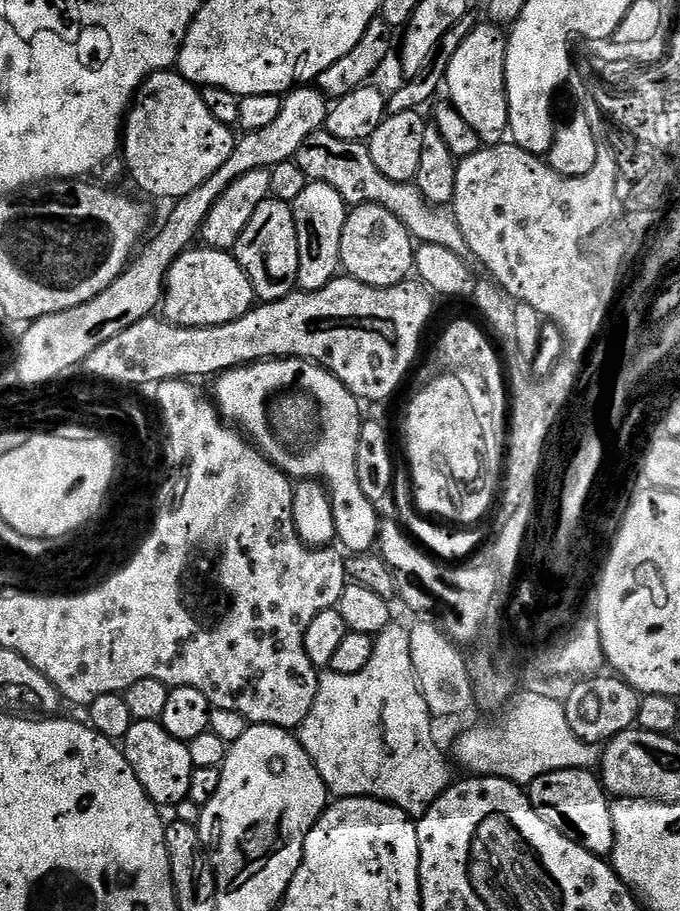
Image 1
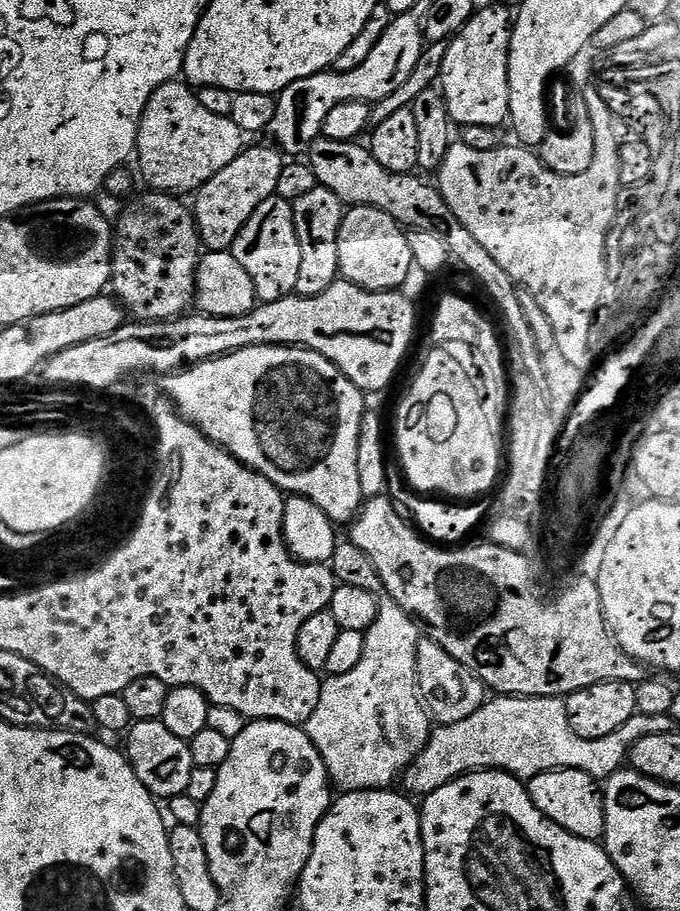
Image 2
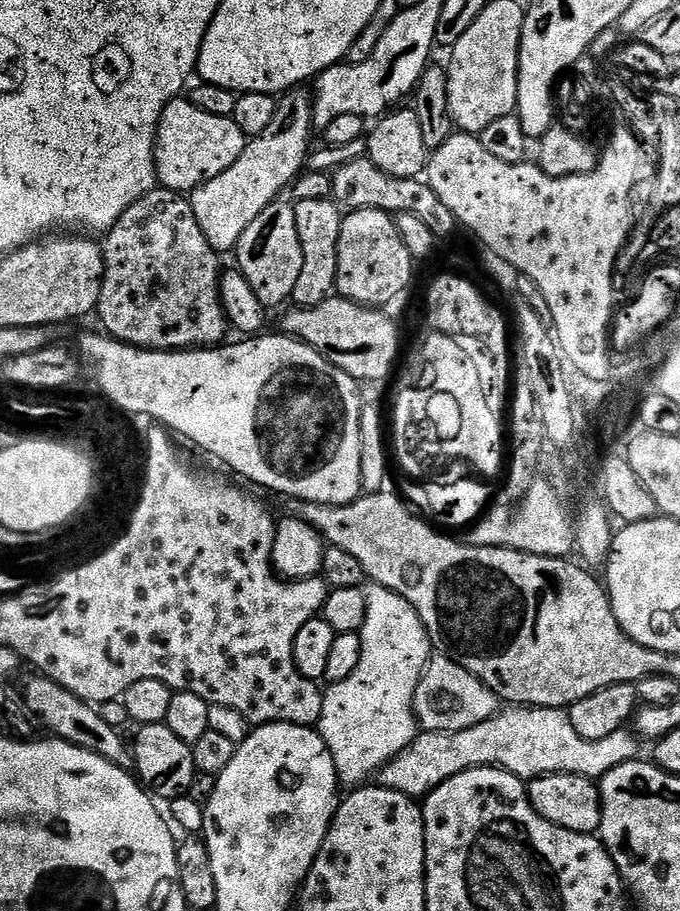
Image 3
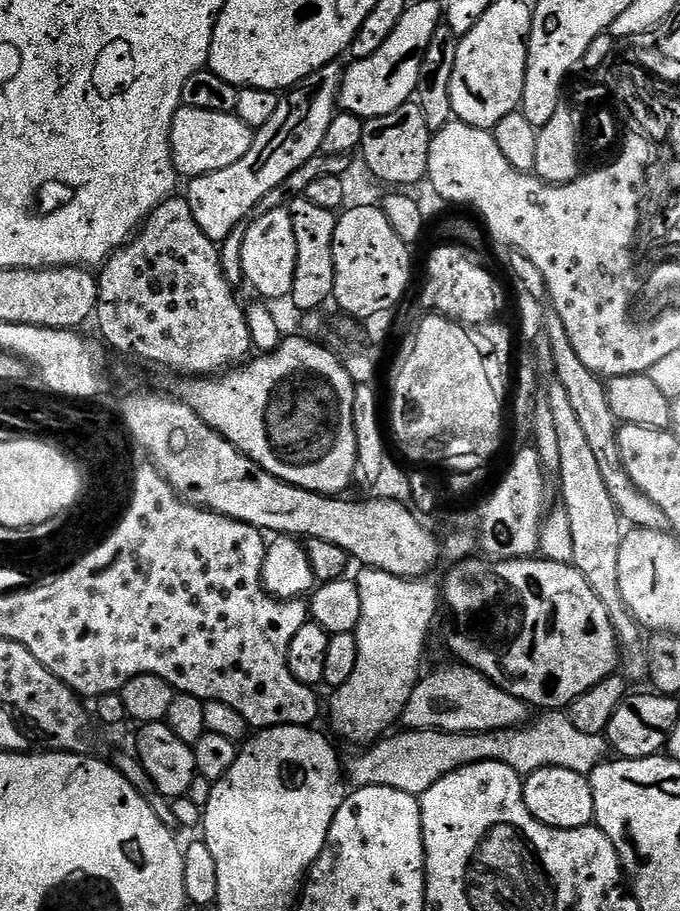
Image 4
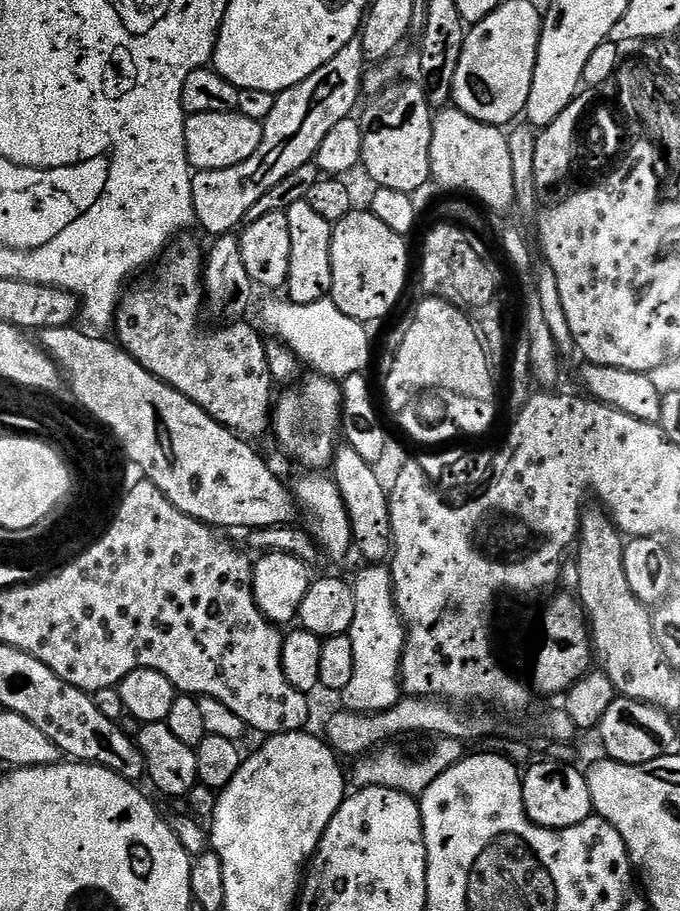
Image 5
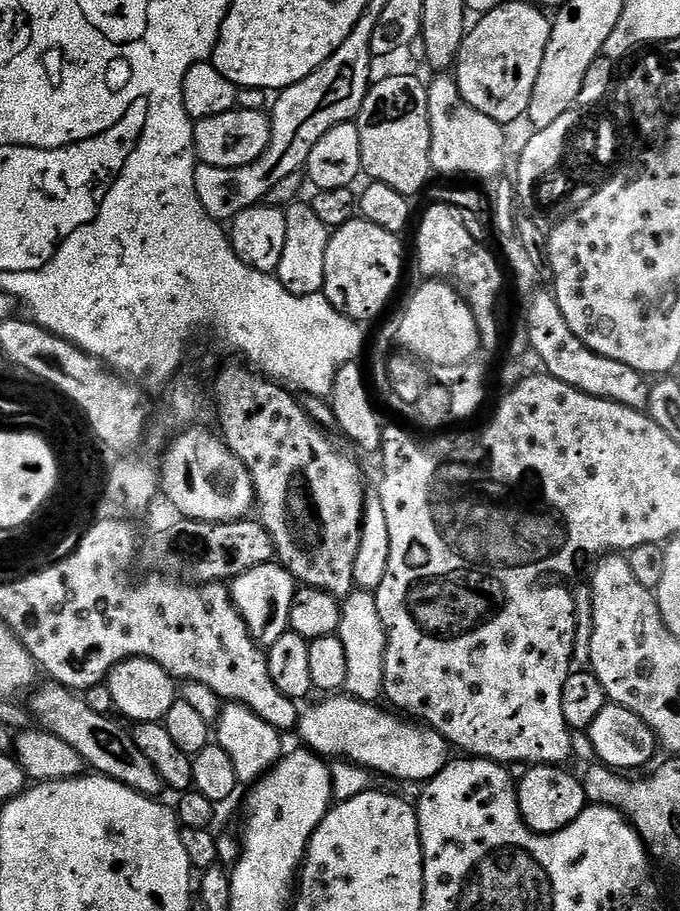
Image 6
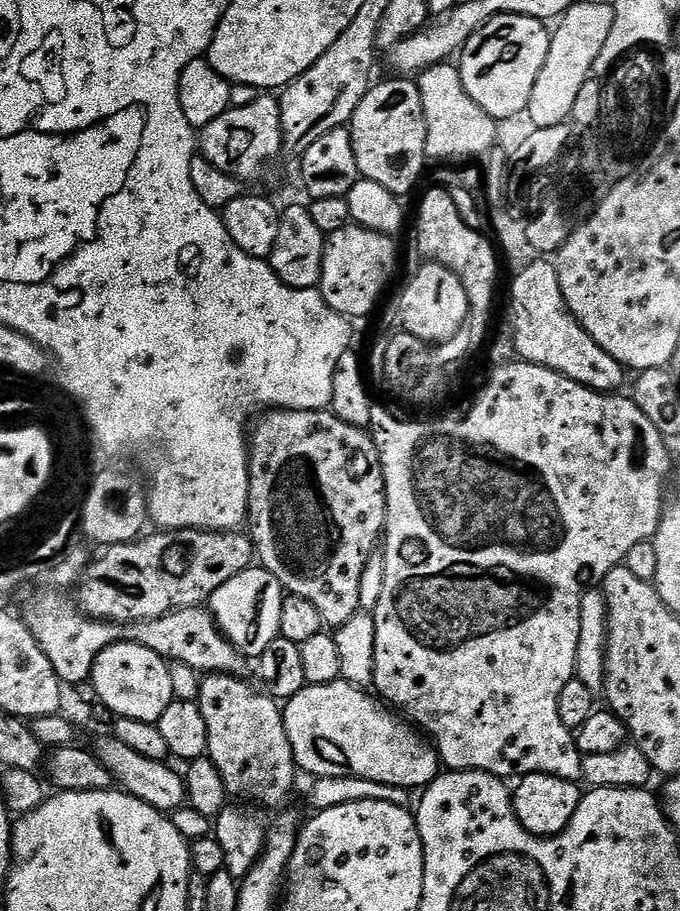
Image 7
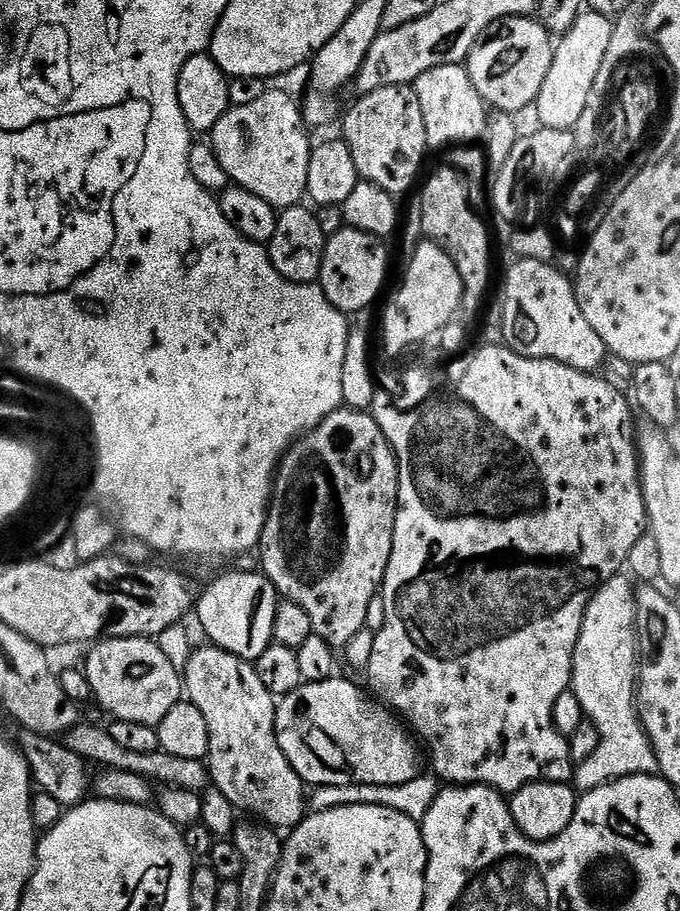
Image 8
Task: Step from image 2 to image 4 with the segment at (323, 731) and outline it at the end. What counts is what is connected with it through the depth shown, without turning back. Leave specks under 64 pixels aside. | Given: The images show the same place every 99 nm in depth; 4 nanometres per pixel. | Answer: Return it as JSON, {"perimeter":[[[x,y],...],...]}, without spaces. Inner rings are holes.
{"perimeter":[[[364,568],[355,573],[354,579],[362,597],[362,618],[355,630],[358,663],[350,679],[331,693],[332,728],[342,739],[360,744],[356,746],[368,746],[401,719],[411,692],[421,679],[420,663],[442,592],[432,578],[408,580],[377,568]]]}

